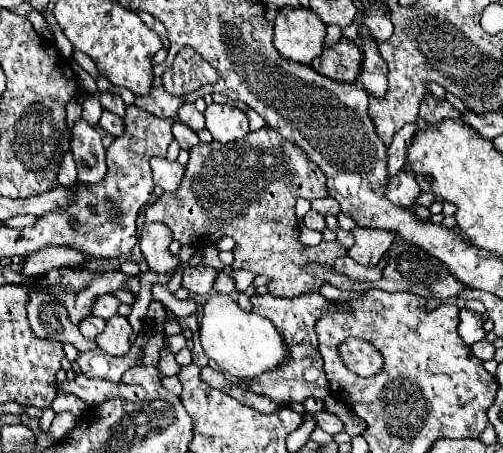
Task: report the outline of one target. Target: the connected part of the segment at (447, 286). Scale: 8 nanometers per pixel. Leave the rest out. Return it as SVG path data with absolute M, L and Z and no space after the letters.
M398 233L394 245L388 249L388 263L382 271L384 271L382 279L376 283L368 283L368 287L378 287L384 291L408 291L426 299L440 299L440 301L456 297L460 291L466 289L466 285L462 285L436 257L430 257L416 245L404 241Z

